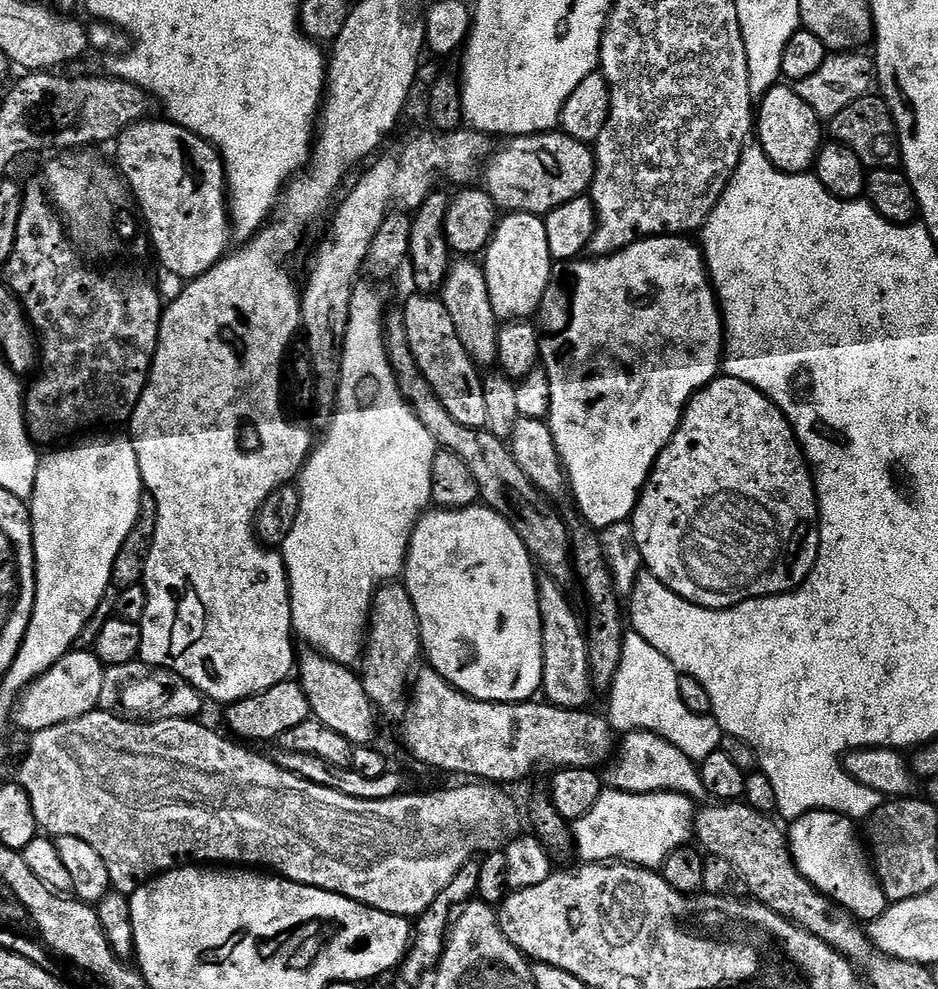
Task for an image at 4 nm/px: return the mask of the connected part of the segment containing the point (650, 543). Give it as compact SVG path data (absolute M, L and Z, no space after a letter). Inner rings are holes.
M717 375L705 388L695 392L692 401L684 410L684 417L680 419L678 430L672 435L672 441L660 451L660 457L656 459L656 465L652 468L640 498L636 502L636 508L630 517L633 526L634 542L641 552L643 567L652 573L669 588L674 590L684 600L692 604L701 604L704 608L733 608L735 604L741 604L743 600L757 600L763 596L779 596L781 592L791 592L799 588L807 580L814 562L818 558L818 546L820 545L820 506L816 503L816 485L810 465L804 455L800 441L796 439L796 432L792 429L792 423L782 414L782 410L766 394L762 394L753 384L742 382L733 376ZM720 492L740 492L736 500L740 504L748 504L744 512L752 512L752 516L732 516L732 512L724 512L728 508L728 496L724 496L724 504L720 504ZM728 528L736 528L736 560L732 560L731 538L728 537Z

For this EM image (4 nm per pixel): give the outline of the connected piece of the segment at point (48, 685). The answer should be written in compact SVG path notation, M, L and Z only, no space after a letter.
M73 650L67 652L60 661L46 674L42 674L24 689L15 709L15 723L20 723L28 731L35 734L50 726L58 726L62 722L70 722L74 718L82 718L86 714L97 711L100 695L106 692L106 668L101 664L95 651Z

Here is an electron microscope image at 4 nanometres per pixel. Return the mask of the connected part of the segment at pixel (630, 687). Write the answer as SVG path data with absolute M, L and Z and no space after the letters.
M634 630L624 637L624 649L616 677L610 689L606 719L616 734L628 732L654 732L668 740L689 759L699 762L706 754L717 751L722 739L718 722L711 714L699 716L686 710L686 702L678 694L681 673L666 658L658 654L646 638Z

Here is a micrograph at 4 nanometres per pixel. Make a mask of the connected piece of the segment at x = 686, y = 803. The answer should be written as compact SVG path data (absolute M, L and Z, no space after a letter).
M604 790L595 806L575 821L571 829L574 848L577 853L580 851L581 861L623 862L656 870L675 848L689 843L694 832L694 804L678 792Z

